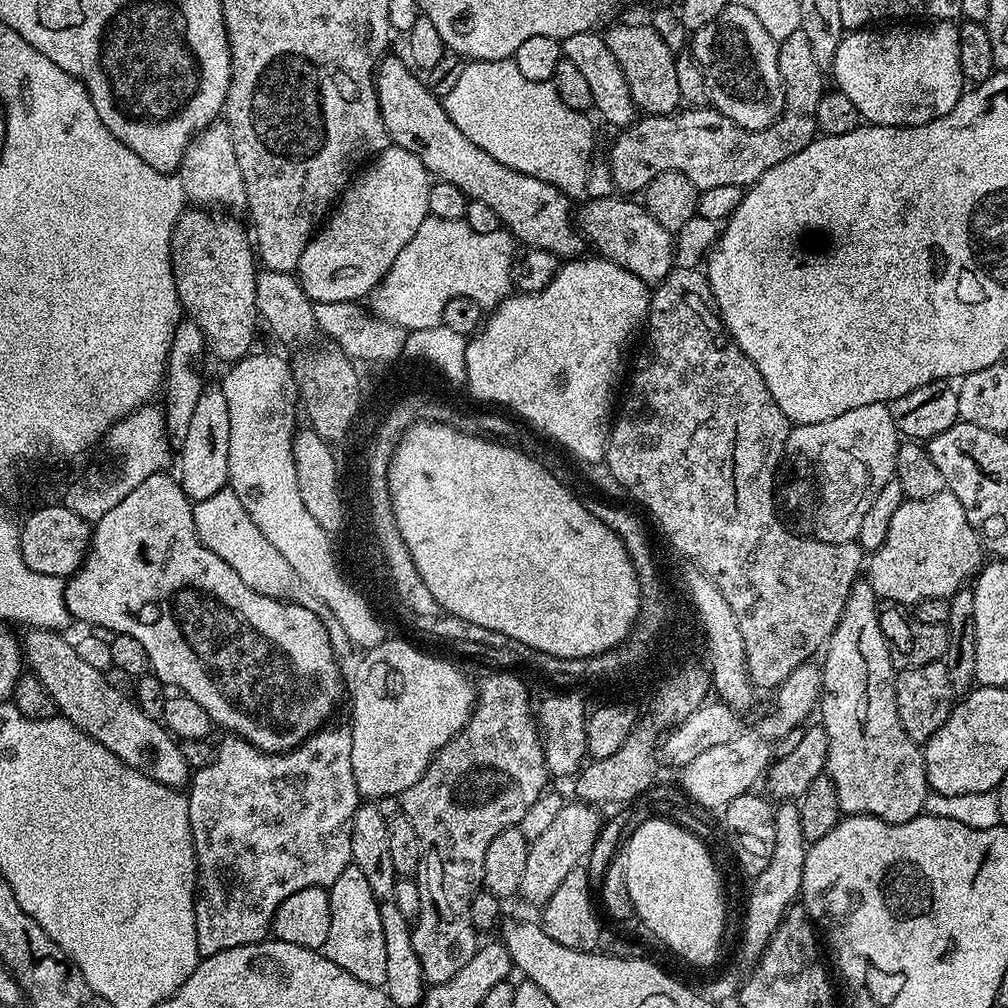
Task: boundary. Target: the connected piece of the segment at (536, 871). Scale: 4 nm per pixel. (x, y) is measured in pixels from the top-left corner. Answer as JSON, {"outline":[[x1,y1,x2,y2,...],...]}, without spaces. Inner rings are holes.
{"outline":[[583,802,565,803,562,810,558,810,558,818,550,825,538,839,531,841,526,854,526,874,522,874,519,895,525,896,530,903,542,906,558,890,558,885,570,870,581,867,585,863,595,840,599,836,602,825,601,809]]}

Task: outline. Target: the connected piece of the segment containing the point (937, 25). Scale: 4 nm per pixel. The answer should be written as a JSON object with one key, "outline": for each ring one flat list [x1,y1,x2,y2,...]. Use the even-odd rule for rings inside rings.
{"outline":[[932,22,928,28,892,28,889,32,876,30,852,30,841,36,838,54,830,76,836,79,835,87,854,106,858,106,861,117,870,124,885,124,895,128,909,128,925,124,942,114,950,114,966,91,962,66,958,66,958,27,952,22]]}

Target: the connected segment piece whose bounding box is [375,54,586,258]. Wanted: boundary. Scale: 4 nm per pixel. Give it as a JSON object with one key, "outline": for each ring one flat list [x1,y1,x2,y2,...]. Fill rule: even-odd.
{"outline":[[392,55,381,59,375,74,380,113,389,141,397,148,410,150,433,177,458,186,458,190,473,200,486,202,486,206,498,214,501,225,509,228,507,231,517,241,521,240,521,245,546,250,561,258,579,257,583,253,580,251,586,248,586,240,574,223,574,208,568,205,569,197,555,183,536,174,528,176,527,171,511,169,492,158,482,146,470,142,470,138,454,126,441,97,434,95,403,59,400,61]]}

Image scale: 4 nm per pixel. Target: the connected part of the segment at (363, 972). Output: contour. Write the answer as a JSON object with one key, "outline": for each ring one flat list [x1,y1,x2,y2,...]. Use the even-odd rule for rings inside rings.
{"outline":[[354,863,348,865,328,888,330,898,330,935,323,946,324,957,334,966,342,966,346,974,354,974,358,982,383,988,386,982,386,943,382,932,380,903,376,901,365,875]]}

